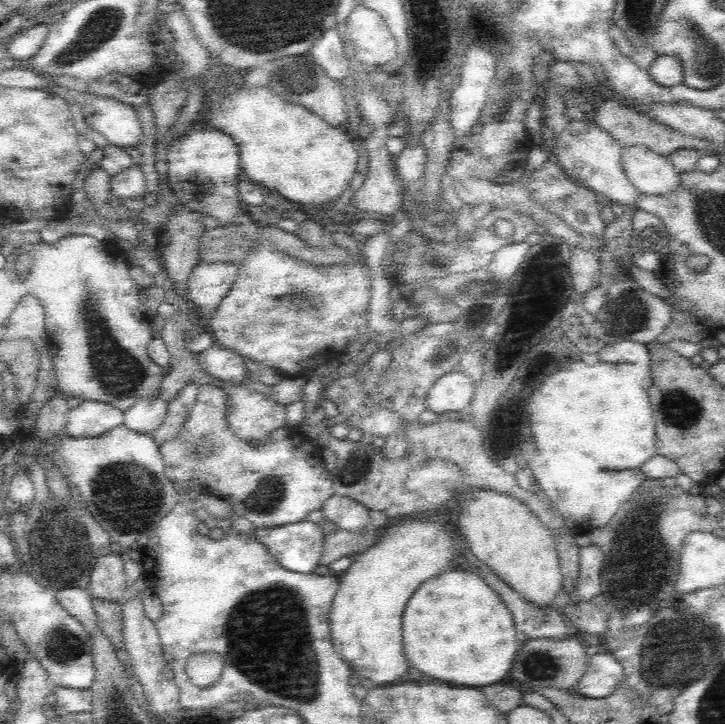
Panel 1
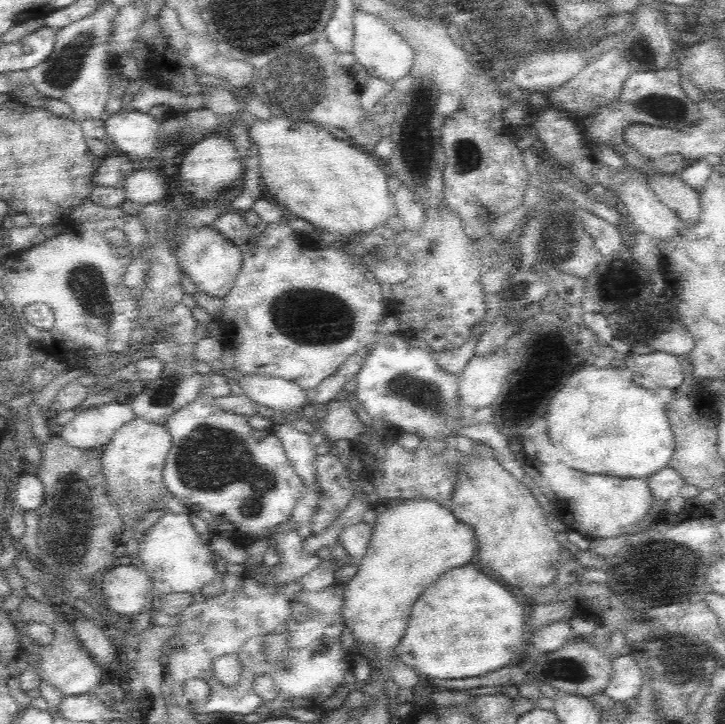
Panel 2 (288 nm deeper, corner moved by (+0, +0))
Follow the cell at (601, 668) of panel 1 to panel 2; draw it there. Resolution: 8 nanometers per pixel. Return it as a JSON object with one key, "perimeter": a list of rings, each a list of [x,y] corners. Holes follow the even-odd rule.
{"perimeter":[[[618,654],[618,658],[612,660],[612,668],[614,668],[612,678],[606,686],[604,696],[612,698],[614,702],[636,700],[636,696],[644,684],[644,674],[642,674],[642,668],[638,666],[636,658],[628,656],[628,654]]]}

